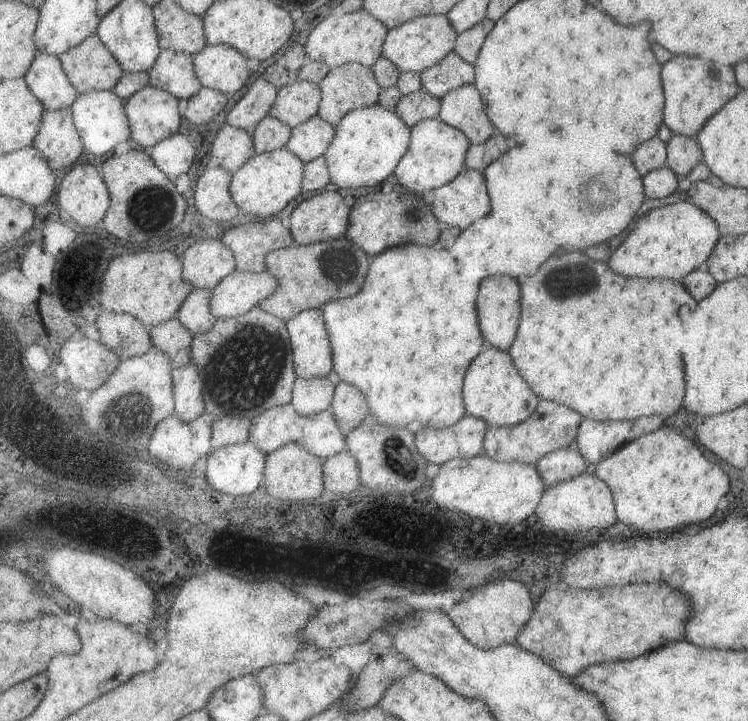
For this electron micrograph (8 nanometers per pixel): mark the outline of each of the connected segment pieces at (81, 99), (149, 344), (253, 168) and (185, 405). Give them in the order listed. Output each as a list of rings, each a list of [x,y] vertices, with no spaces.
[[[92,91],[79,93],[73,104],[74,124],[80,133],[84,148],[89,154],[105,156],[113,152],[121,142],[131,142],[130,121],[126,114],[126,101],[112,91]]]
[[[104,310],[99,316],[102,344],[120,354],[122,360],[146,354],[155,349],[151,329],[130,313]]]
[[[287,147],[272,152],[257,154],[252,160],[235,173],[230,192],[233,201],[245,213],[259,218],[273,218],[281,212],[291,200],[302,192],[306,162]]]
[[[194,364],[174,370],[176,415],[180,420],[192,422],[206,413],[204,398],[205,380]]]

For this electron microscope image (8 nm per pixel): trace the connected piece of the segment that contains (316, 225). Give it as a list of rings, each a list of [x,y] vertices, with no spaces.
[[[335,188],[301,201],[290,216],[297,245],[339,240],[347,236],[350,210],[343,191]]]

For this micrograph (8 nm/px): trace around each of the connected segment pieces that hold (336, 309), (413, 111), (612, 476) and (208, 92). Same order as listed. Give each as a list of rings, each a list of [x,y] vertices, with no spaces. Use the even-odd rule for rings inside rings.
[[[408,244],[383,251],[372,258],[368,278],[364,284],[365,288],[362,288],[363,292],[343,300],[333,300],[333,302],[328,302],[321,307],[332,340],[334,371],[341,381],[357,386],[365,394],[371,420],[379,422],[383,426],[395,426],[395,428],[405,428],[407,424],[411,424],[415,420],[422,427],[442,429],[453,426],[457,420],[463,418],[463,415],[465,415],[463,401],[464,374],[473,358],[485,347],[476,313],[479,282],[481,282],[481,278],[477,276],[477,272],[473,272],[473,268],[469,270],[469,262],[465,260],[465,254],[461,250],[451,250],[451,247],[441,248],[440,246],[428,247]]]
[[[421,89],[407,96],[402,95],[396,111],[412,127],[419,123],[420,120],[438,118],[440,115],[440,98]]]
[[[662,425],[649,434],[639,436],[639,438],[635,438],[635,440],[627,442],[627,444],[622,444],[615,452],[610,453],[609,456],[606,456],[601,462],[596,464],[594,476],[597,476],[604,484],[607,484],[607,487],[610,489],[616,520],[625,526],[632,526],[633,528],[637,528],[637,530],[643,530],[643,532],[661,532],[661,530],[671,530],[673,526],[679,526],[679,524],[681,526],[687,526],[689,524],[703,522],[703,520],[707,520],[707,518],[715,512],[717,500],[719,500],[721,496],[725,496],[727,490],[729,490],[727,474],[725,474],[713,460],[707,460],[705,454],[703,454],[691,440],[688,440],[681,433],[678,433],[674,428],[665,425]]]
[[[204,87],[199,94],[188,100],[188,107],[184,118],[187,118],[195,125],[208,124],[227,108],[229,101],[230,96]]]

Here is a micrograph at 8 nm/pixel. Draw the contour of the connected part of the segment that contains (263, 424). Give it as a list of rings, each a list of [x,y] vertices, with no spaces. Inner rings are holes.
[[[293,403],[271,408],[269,412],[263,412],[257,416],[257,420],[252,422],[250,440],[267,456],[289,442],[298,442],[307,452],[312,452],[325,460],[348,450],[346,434],[332,411],[313,414],[313,416],[301,416]]]

